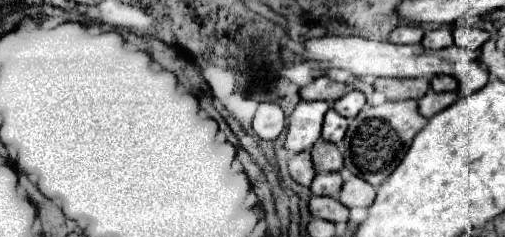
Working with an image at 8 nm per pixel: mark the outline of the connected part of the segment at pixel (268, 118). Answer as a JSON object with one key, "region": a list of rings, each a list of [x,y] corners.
{"region":[[[260,103],[254,117],[254,131],[268,141],[278,139],[284,129],[284,111],[276,103]]]}

